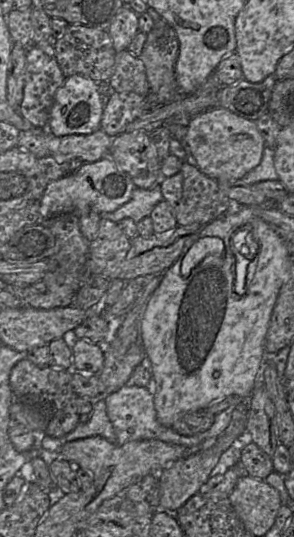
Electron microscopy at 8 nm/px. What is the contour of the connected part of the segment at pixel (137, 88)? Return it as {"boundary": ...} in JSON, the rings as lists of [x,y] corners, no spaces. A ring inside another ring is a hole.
{"boundary":[[[128,50],[116,52],[110,86],[116,92],[134,92],[145,97],[151,92],[143,62]]]}

